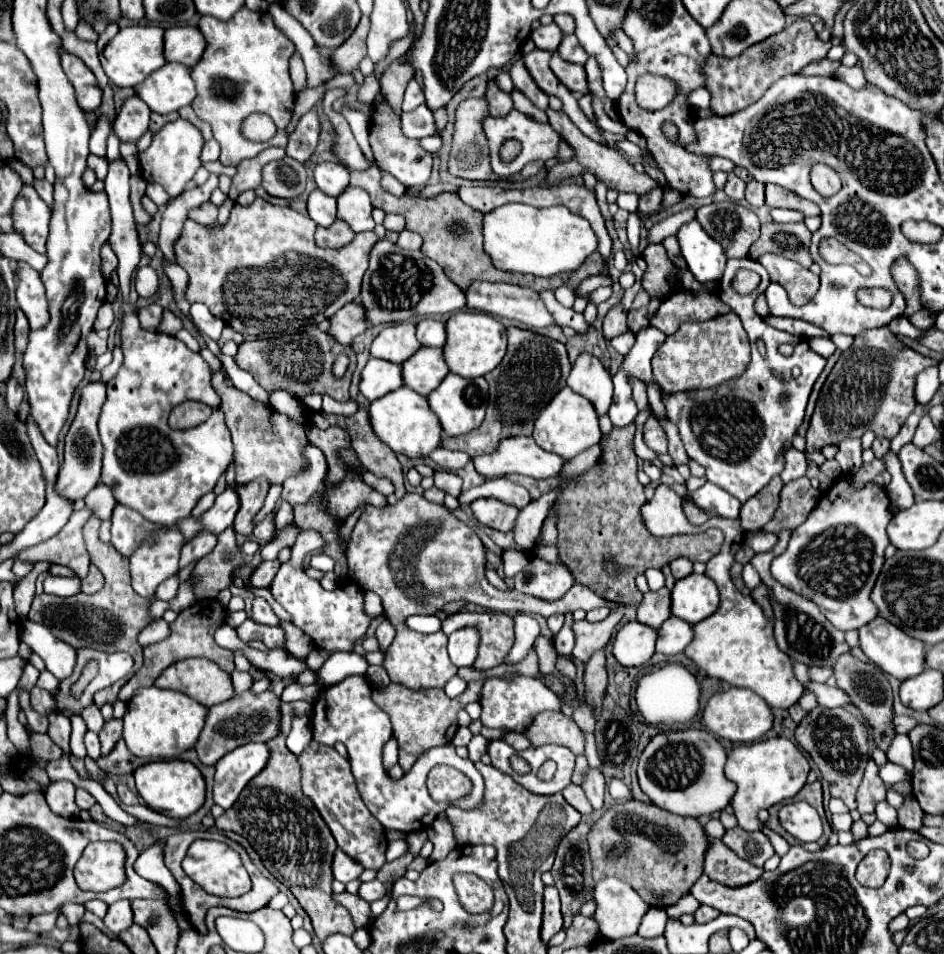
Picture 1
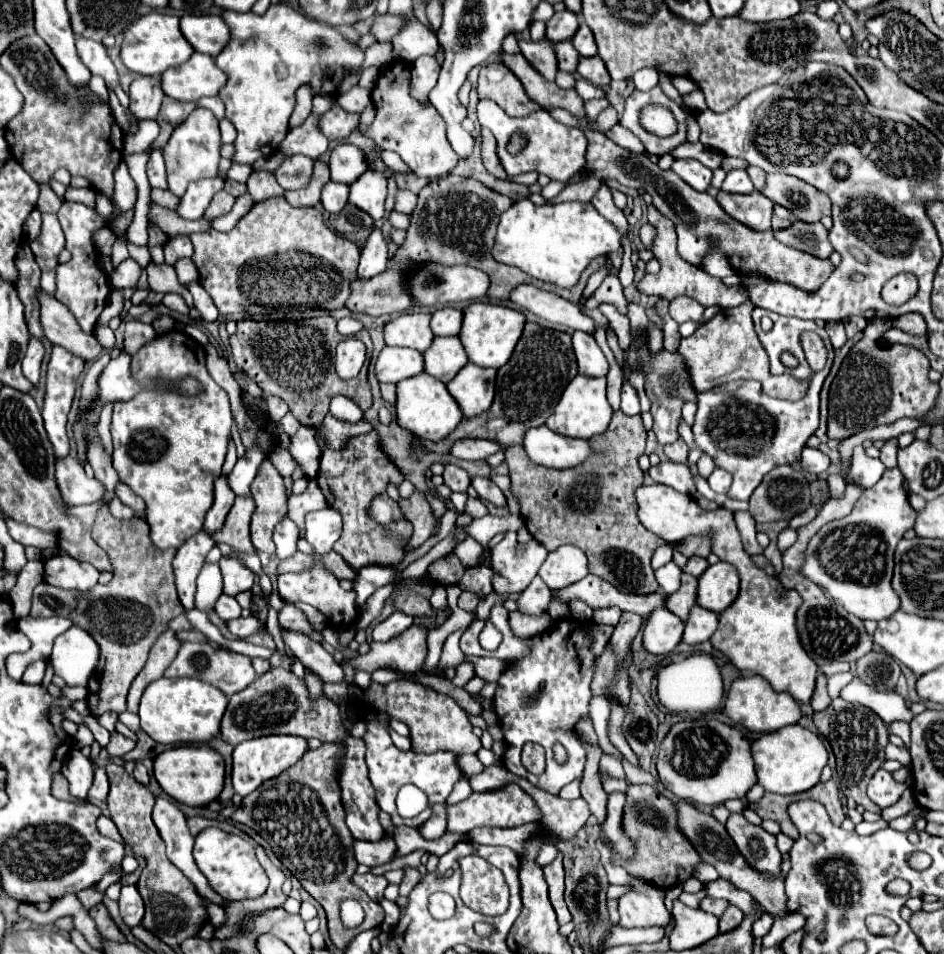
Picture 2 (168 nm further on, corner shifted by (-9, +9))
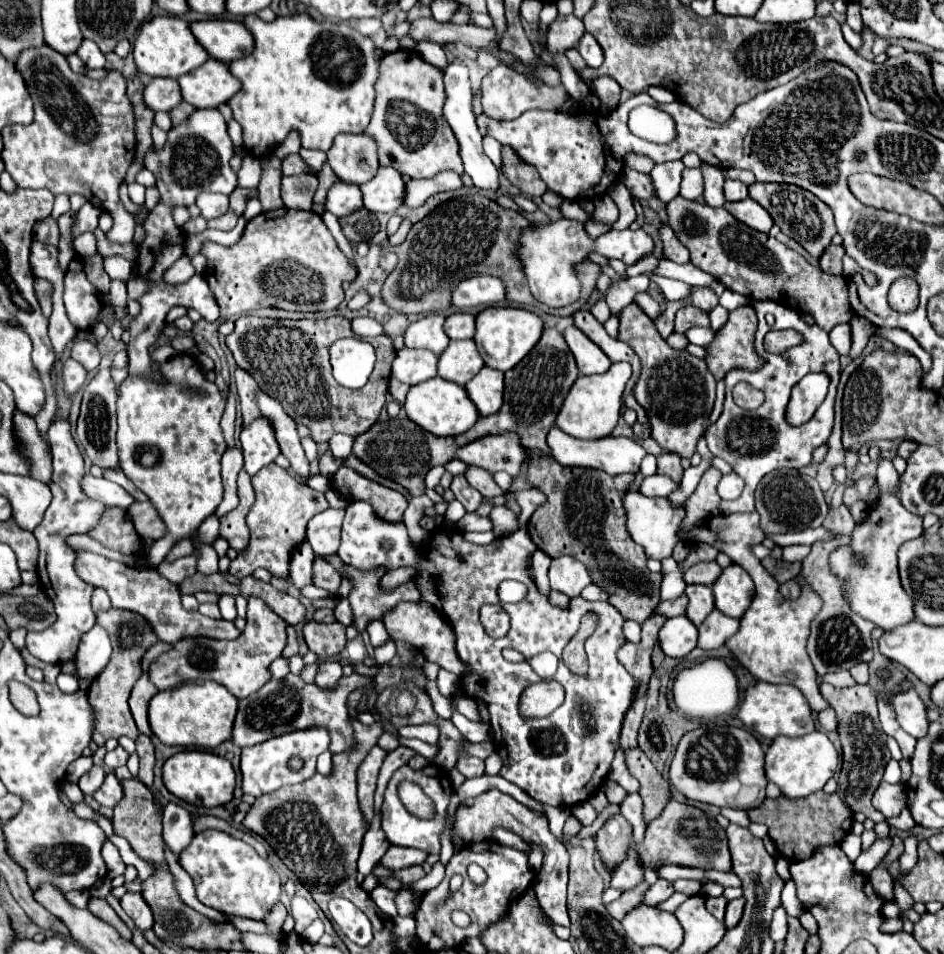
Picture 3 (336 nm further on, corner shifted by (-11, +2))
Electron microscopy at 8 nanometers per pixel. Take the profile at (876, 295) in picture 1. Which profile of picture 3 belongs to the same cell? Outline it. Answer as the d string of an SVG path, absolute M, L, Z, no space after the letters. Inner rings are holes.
M909 277L897 279L889 289L889 305L901 313L915 309L917 299L919 299L919 285Z

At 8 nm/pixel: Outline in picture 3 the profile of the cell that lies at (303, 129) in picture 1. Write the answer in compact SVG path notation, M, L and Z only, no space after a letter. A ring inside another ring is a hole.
M301 149L299 151L301 159L305 161L305 165L313 171L313 173L319 173L321 165L327 161L327 155L323 151L309 151L309 149Z

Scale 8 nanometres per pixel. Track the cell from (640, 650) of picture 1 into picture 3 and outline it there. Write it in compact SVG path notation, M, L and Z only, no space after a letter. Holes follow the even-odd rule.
M685 617L667 619L659 631L659 645L669 657L685 657L697 647L697 627Z

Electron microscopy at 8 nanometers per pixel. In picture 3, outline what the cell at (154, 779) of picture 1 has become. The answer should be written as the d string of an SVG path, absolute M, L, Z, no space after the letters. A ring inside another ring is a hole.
M181 751L181 753L177 753L165 761L163 781L165 781L165 787L169 789L169 793L173 793L175 797L179 797L191 805L219 807L219 805L225 805L233 799L237 775L235 775L233 765L215 753Z

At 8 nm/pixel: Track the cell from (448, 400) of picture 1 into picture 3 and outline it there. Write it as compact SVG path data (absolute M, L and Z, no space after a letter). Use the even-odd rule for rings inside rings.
M483 367L467 385L467 393L471 401L477 405L483 417L493 415L503 405L503 373L491 367Z

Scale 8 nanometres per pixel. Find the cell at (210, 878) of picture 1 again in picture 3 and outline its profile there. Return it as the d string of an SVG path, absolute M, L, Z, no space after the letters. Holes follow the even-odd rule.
M207 829L203 833L195 833L191 843L179 855L179 863L195 883L195 897L203 905L227 915L263 921L267 913L271 913L273 905L279 903L281 879L273 865L259 857L251 845L223 831Z

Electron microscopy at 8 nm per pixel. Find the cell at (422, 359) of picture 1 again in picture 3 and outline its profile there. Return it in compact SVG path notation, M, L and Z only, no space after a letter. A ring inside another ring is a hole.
M451 341L439 357L439 377L465 385L481 371L483 365L485 361L473 341Z

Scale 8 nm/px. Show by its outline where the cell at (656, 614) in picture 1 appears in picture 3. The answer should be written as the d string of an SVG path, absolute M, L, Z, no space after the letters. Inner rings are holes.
M687 585L685 589L687 597L689 597L689 605L687 605L687 617L699 627L703 623L703 619L715 609L715 599L713 599L713 591L707 585Z

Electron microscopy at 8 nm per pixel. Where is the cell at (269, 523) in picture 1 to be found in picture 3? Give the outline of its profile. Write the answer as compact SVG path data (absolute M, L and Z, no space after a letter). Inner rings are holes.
M303 543L299 545L293 555L291 555L291 581L295 583L297 589L305 587L305 585L311 585L311 577L313 577L313 551L311 551L311 545L309 543Z

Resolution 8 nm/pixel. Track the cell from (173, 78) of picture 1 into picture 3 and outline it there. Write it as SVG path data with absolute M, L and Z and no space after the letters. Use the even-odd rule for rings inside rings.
M209 59L203 67L179 77L179 85L183 101L197 109L227 103L241 89L241 81L231 75L229 65L217 59Z

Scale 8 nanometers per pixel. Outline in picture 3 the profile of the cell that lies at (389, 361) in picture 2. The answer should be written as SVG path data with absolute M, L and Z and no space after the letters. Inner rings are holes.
M403 347L397 351L391 375L407 385L417 385L437 375L437 361L439 357L427 349Z

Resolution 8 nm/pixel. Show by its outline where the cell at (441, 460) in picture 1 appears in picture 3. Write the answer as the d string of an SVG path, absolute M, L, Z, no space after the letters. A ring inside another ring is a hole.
M517 433L487 435L471 441L469 445L459 447L457 457L469 465L483 467L491 473L507 471L511 477L523 475L527 463L527 453Z

